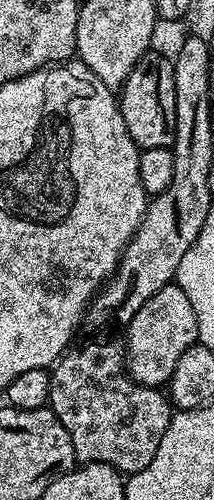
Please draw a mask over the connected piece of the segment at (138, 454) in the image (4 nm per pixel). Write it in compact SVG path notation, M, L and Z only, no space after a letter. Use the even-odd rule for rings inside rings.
M90 340L87 344L80 345L79 348L77 346L71 347L62 353L57 363L49 369L49 373L50 403L48 407L50 411L56 414L56 418L64 426L64 430L68 430L68 438L72 438L75 461L82 464L107 464L123 474L133 474L144 470L144 466L148 466L148 462L152 462L152 458L156 454L156 446L160 446L160 438L164 438L164 430L168 430L168 422L172 415L172 405L165 391L138 384L128 375L126 370L126 354L123 345L119 341L117 344L114 340Z

